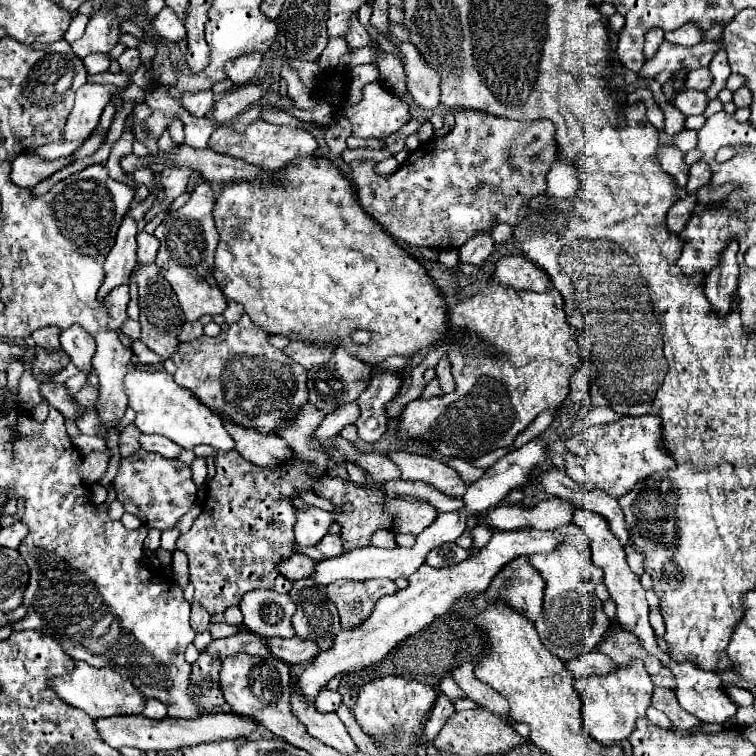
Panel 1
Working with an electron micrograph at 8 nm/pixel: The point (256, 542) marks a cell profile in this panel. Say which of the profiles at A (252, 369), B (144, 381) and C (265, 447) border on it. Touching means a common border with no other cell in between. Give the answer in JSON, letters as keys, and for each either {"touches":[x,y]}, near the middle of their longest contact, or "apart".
{"A":{"touches":[291,418]},"B":{"touches":[226,450]},"C":{"touches":[263,466]}}

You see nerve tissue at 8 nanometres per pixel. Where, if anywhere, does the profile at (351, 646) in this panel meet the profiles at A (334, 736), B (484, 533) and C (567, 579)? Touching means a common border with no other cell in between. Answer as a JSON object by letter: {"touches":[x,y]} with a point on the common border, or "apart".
{"A":{"touches":[301,698]},"B":{"touches":[488,541]},"C":{"touches":[555,548]}}

